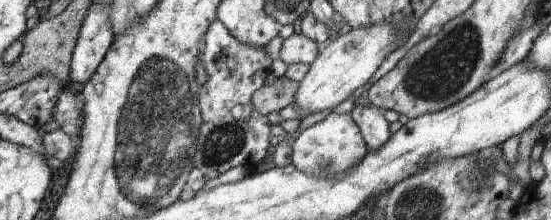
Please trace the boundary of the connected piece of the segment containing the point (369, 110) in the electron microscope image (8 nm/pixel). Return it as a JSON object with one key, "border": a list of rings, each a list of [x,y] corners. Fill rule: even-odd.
{"border":[[[372,104],[353,108],[352,118],[360,126],[362,135],[368,144],[369,151],[380,150],[390,140],[390,120],[386,118],[386,110]]]}

